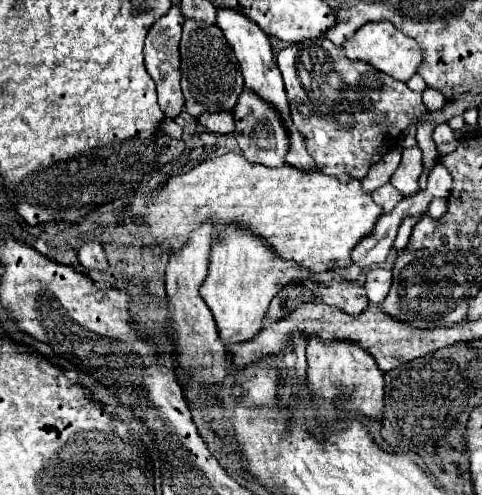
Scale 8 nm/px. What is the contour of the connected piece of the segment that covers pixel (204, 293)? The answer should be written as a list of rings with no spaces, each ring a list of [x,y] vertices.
[[[239,223],[223,225],[221,235],[211,243],[209,275],[201,287],[201,297],[215,317],[223,343],[241,343],[253,339],[261,331],[261,319],[267,313],[269,303],[277,291],[289,281],[307,277],[311,277],[311,271],[299,267],[299,263],[281,259],[275,249],[269,247],[269,243],[263,237],[255,235],[249,227],[243,227]]]

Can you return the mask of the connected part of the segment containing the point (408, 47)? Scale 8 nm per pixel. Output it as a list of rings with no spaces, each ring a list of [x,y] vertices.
[[[389,21],[365,23],[347,43],[343,43],[343,49],[349,59],[363,59],[397,81],[409,81],[417,73],[419,63],[423,63],[423,49],[411,37],[403,35],[403,31],[395,29]]]

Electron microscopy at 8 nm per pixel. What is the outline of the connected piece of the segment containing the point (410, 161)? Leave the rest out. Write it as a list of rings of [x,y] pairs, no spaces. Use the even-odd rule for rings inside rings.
[[[419,147],[405,149],[401,165],[391,175],[391,183],[401,195],[413,195],[413,193],[419,191],[419,175],[421,175],[421,171],[423,171],[421,149]]]

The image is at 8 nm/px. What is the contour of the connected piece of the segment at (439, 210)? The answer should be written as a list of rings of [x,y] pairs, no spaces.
[[[439,197],[439,199],[433,199],[433,201],[431,201],[427,213],[429,213],[433,219],[439,219],[439,217],[445,213],[445,209],[447,209],[447,199]]]

